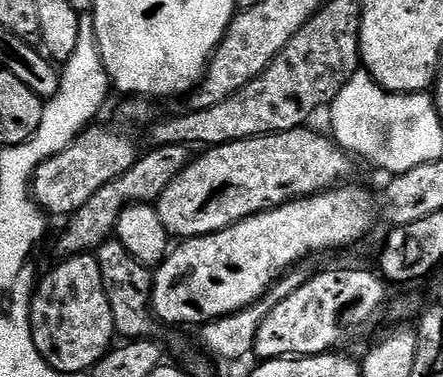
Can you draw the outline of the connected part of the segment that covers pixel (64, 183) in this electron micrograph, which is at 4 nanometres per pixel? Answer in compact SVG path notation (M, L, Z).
M129 97L117 107L114 127L97 127L90 125L73 140L73 144L59 153L55 153L47 161L40 163L33 171L31 194L33 202L45 212L46 216L62 215L68 217L75 214L103 185L115 181L139 157L137 143L133 140L133 127L145 129L154 122L154 104L148 99Z

